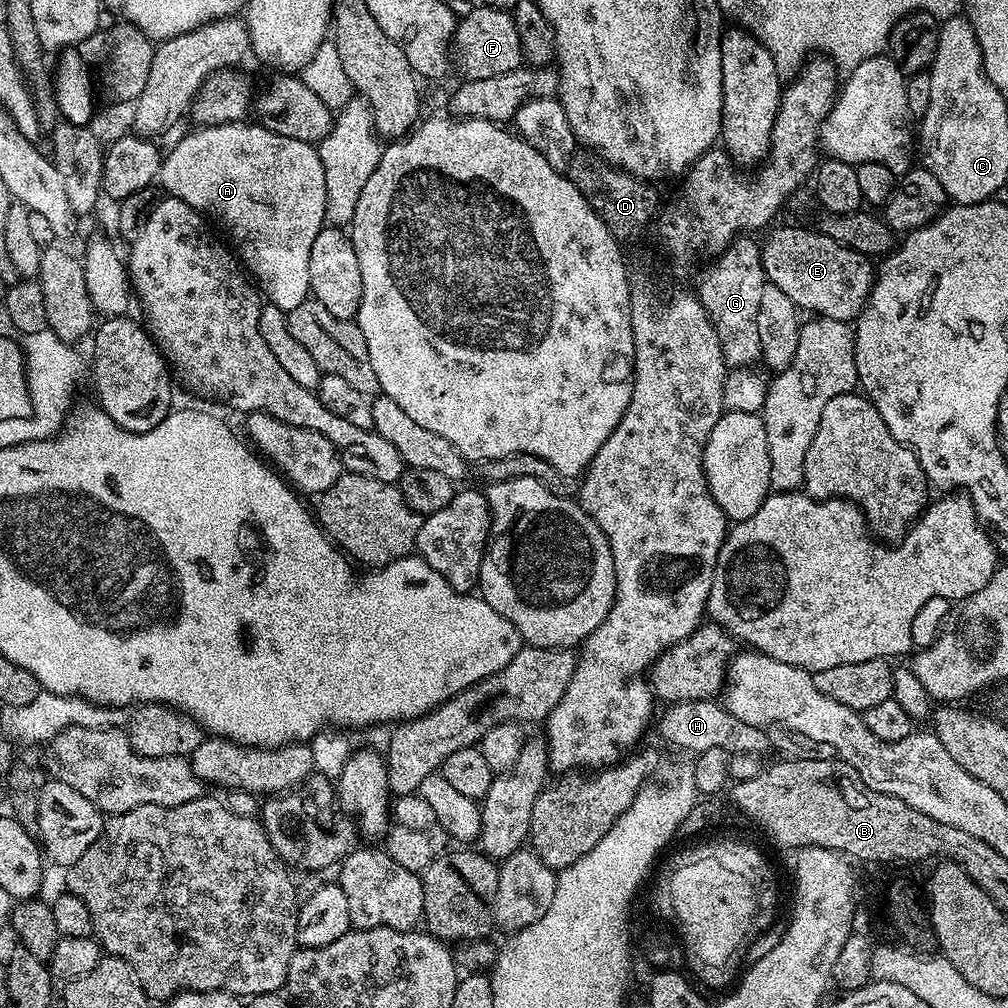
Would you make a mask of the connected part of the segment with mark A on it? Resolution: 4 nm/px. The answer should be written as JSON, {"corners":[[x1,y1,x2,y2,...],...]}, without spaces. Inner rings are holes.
{"corners":[[259,122,248,123,197,127,197,132,182,137,166,152,158,180,164,183,163,191,167,195,186,202,205,217,213,216,232,227,232,240,240,247,238,256,243,267,254,277,267,303,278,306,287,314,294,310,294,306,302,306,312,290,311,247,321,228,325,227,328,214,326,170,317,145,298,142,298,138,282,138,282,134,274,134]]}

